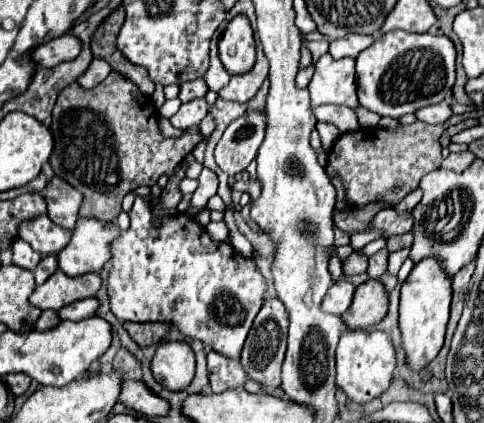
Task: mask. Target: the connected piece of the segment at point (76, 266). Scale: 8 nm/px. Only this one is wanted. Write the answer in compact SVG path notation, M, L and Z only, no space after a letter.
M80 218L72 230L72 240L58 252L58 266L68 276L100 272L110 260L110 244L120 234L116 224Z

